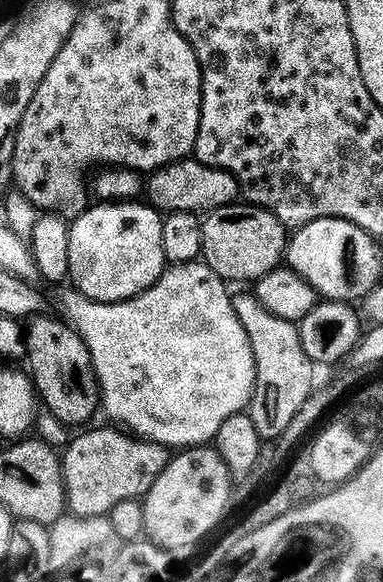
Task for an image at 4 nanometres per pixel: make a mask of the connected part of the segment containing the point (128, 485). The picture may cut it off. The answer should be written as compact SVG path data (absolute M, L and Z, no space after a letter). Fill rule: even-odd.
M114 425L82 429L61 452L62 480L69 514L80 518L109 516L116 501L137 499L146 494L156 477L168 465L171 452L164 445L127 433Z

